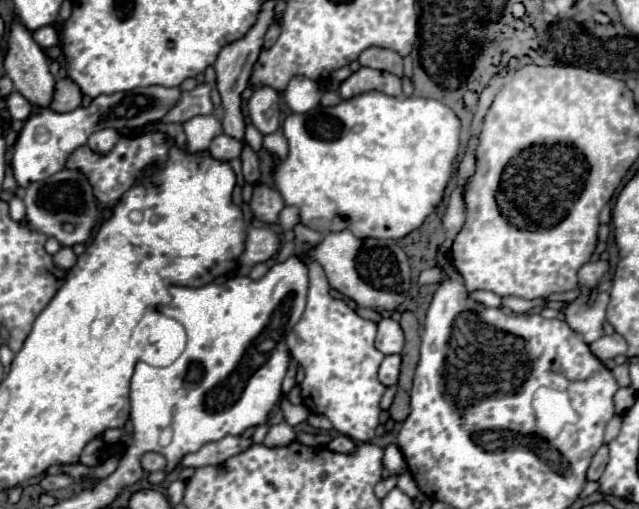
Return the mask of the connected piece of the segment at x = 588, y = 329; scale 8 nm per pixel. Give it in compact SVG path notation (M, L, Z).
M580 288L578 298L562 308L566 324L574 332L578 332L586 344L592 344L594 340L604 336L606 306L610 302L608 292L598 292L594 300L590 300L590 294L590 288Z

